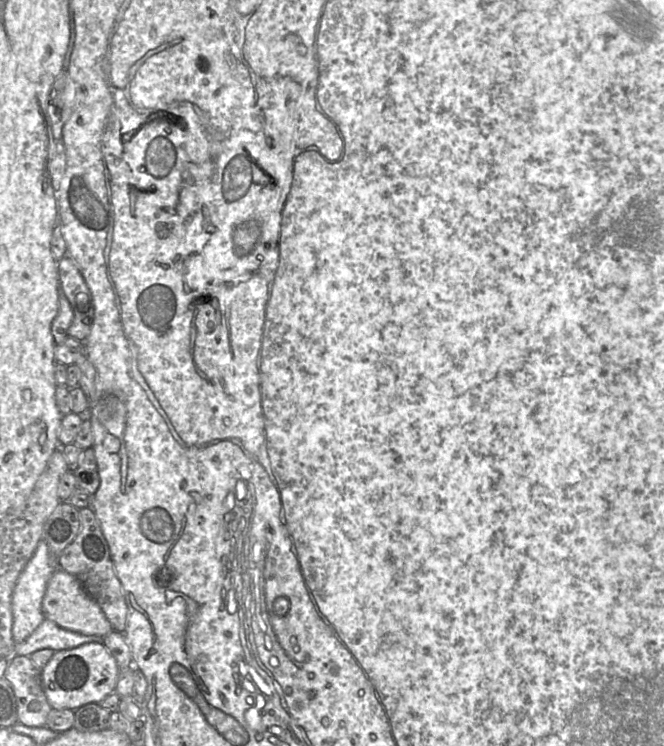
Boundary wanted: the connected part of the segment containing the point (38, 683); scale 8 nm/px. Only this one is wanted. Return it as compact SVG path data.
M16 655L9 659L3 678L10 683L16 697L18 722L29 727L46 726L52 707L43 689L41 669L33 664L29 656Z

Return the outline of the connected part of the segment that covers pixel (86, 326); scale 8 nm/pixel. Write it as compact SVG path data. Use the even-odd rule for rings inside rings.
M69 256L58 261L58 280L59 289L66 296L73 311L68 335L84 342L94 321L94 301L79 268Z

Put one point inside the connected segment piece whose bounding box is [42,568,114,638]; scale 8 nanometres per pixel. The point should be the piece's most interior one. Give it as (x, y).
(65, 602)

